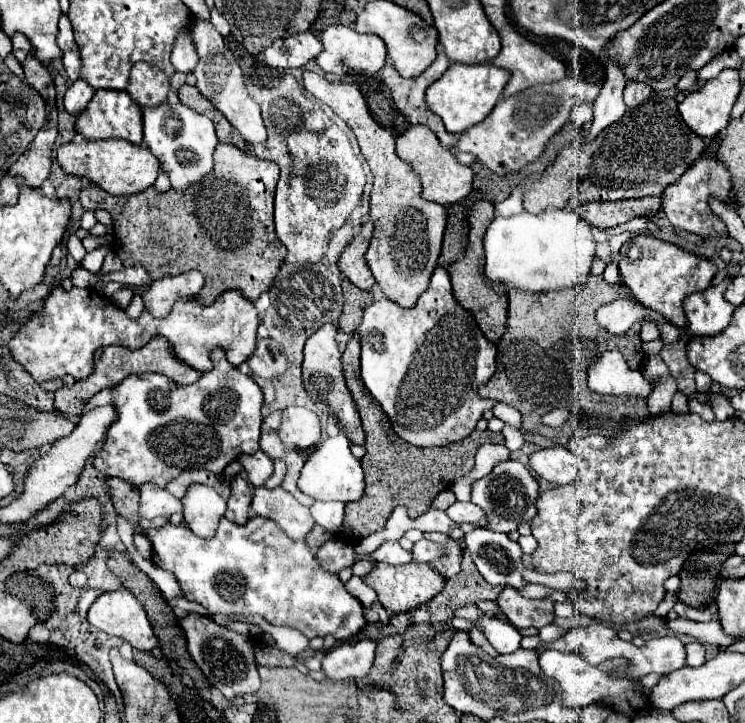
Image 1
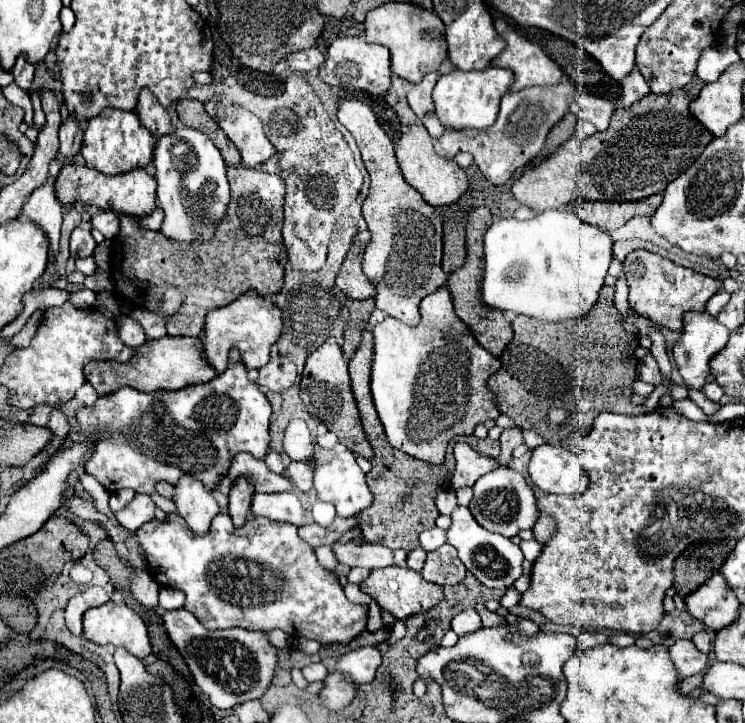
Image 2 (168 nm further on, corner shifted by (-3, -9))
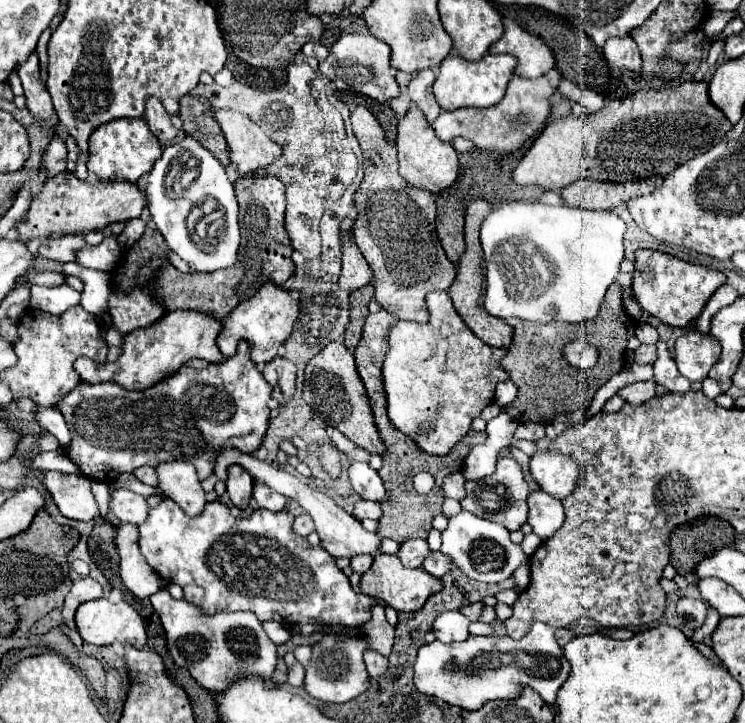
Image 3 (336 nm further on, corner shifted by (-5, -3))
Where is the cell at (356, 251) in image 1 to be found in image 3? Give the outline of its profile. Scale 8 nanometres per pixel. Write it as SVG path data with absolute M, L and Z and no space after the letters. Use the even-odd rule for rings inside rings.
M346 217L340 227L342 231L342 273L338 279L340 287L346 291L362 289L372 281L372 269L362 257L360 249L356 247L352 229L354 229L354 219Z

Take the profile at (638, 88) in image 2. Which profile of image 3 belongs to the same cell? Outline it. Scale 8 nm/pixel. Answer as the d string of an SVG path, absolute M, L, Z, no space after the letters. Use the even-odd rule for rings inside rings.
M610 39L604 47L604 57L610 65L618 69L632 69L640 71L640 51L634 39Z

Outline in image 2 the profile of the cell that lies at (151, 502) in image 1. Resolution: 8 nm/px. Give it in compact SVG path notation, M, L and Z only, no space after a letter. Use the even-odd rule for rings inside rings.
M134 495L134 499L122 509L118 511L114 517L118 519L118 523L122 527L126 527L128 531L138 531L144 523L152 521L154 519L154 509L156 505L152 503L150 495Z

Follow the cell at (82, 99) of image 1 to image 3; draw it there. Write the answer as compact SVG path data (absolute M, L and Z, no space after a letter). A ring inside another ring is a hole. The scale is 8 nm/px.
M52 137L46 153L44 153L44 159L46 159L46 171L48 171L48 177L54 177L62 171L66 171L66 163L68 163L68 149L66 149L66 141L62 137Z

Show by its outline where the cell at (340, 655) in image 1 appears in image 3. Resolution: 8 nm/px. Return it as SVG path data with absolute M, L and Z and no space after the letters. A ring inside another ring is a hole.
M366 649L364 651L364 663L368 667L368 675L370 677L382 675L386 671L386 667L388 667L388 659L382 657L382 653L378 653L374 649Z

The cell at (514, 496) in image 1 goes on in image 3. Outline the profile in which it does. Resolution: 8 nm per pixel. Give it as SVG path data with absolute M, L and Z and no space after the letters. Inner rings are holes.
M506 455L506 457L498 459L496 471L492 475L478 479L478 481L466 481L466 497L460 501L460 505L462 505L462 509L466 509L478 517L504 525L508 531L516 531L526 523L528 495L530 495L530 487L524 481L520 465L510 455Z

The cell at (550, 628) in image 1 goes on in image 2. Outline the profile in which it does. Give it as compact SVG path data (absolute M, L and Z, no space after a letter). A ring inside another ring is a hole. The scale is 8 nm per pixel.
M508 614L505 619L508 624L516 625L520 633L522 633L522 635L526 635L526 637L532 637L536 635L540 629L539 626L536 625L533 621L520 618L512 614Z

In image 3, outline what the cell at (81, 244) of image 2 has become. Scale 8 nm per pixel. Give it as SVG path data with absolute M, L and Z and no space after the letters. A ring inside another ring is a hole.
M80 233L60 235L60 237L50 239L48 249L46 249L46 255L48 255L50 259L56 259L56 261L62 261L62 263L76 261L76 253L78 253L84 245L86 245L86 239L84 239L84 235L80 235Z

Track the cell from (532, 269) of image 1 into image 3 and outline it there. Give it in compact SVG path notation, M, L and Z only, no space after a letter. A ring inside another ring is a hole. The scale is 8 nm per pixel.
M522 201L502 205L488 215L480 229L480 241L486 259L486 311L502 319L518 317L540 323L582 323L594 319L606 289L618 275L618 267L624 257L624 231L624 221L614 213ZM510 239L526 239L526 243L534 243L534 247L538 247L538 251L542 251L542 255L546 255L546 259L554 263L550 287L546 287L542 295L530 295L530 299L522 299L522 295L510 295L510 291L506 291L506 275L502 275L502 267L498 267L498 259L494 259L494 255L498 255L498 247L502 247L502 243L510 243Z

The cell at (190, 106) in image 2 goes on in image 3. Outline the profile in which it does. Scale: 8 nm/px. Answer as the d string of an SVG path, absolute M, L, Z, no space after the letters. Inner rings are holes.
M184 95L180 99L180 119L184 123L186 135L198 139L206 149L210 149L222 161L222 165L230 165L228 143L212 113L210 103L204 97Z

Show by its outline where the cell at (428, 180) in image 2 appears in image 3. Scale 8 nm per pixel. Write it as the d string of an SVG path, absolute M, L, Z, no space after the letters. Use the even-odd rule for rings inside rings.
M412 107L400 121L398 121L398 163L400 163L400 175L414 187L428 189L430 193L446 191L456 179L458 179L458 155L452 145L442 143L432 125L426 121L422 111Z

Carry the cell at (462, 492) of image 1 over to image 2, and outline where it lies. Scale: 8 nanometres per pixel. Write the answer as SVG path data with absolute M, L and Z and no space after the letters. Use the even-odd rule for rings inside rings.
M456 507L452 517L452 525L446 531L446 543L452 545L458 551L460 561L466 565L466 569L486 587L490 589L508 589L512 583L522 575L522 551L518 545L514 545L510 539L502 535L494 535L486 531L482 525L476 523L468 507Z

